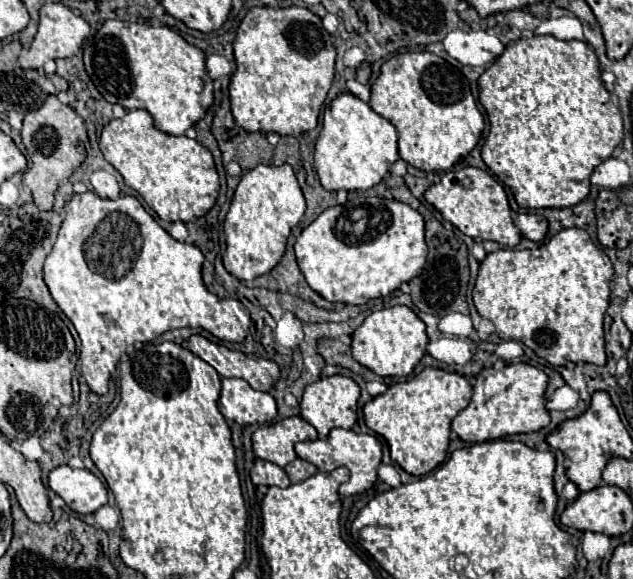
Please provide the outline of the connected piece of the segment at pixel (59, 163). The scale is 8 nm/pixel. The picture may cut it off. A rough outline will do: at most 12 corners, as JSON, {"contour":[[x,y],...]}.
{"contour":[[49,96],[25,116],[23,184],[51,210],[85,160],[85,120]]}

